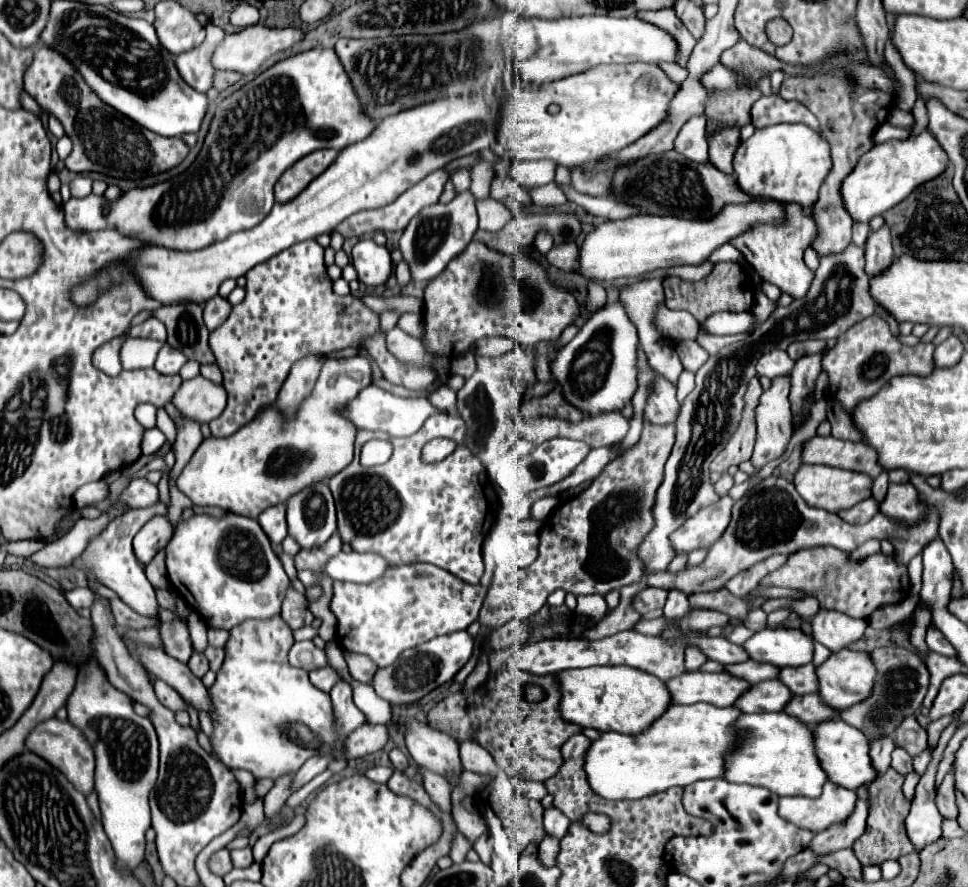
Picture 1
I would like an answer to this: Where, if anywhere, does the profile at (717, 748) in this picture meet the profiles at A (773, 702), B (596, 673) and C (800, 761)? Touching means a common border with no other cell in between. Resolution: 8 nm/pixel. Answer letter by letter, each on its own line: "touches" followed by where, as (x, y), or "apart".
A: touches (737, 709)
B: touches (641, 731)
C: touches (733, 743)

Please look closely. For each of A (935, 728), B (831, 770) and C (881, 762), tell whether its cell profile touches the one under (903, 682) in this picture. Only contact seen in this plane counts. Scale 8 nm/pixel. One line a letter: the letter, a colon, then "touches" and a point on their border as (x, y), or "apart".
A: apart
B: touches (855, 727)
C: touches (881, 736)

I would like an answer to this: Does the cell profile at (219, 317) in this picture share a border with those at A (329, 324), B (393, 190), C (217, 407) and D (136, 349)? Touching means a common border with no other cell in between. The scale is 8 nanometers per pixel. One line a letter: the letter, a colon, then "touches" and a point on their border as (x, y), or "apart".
A: touches (223, 321)
B: touches (210, 299)
C: apart
D: apart

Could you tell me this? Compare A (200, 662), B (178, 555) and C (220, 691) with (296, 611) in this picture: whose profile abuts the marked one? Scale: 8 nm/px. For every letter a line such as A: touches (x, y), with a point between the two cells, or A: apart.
A: apart
B: touches (284, 598)
C: touches (286, 622)

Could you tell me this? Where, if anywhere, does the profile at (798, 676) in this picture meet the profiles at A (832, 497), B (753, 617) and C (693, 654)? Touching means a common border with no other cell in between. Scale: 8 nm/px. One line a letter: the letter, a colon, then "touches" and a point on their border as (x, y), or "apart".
A: apart
B: apart
C: apart

